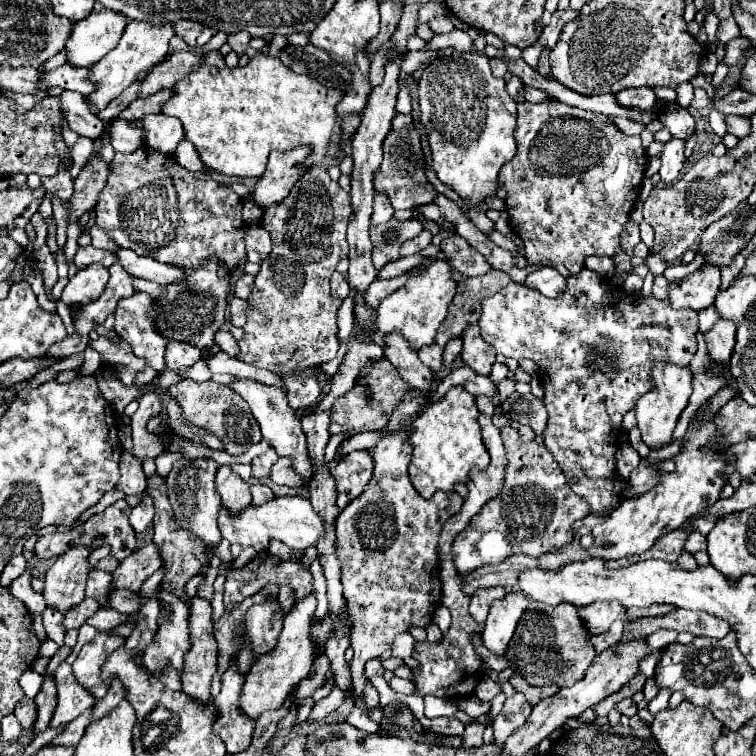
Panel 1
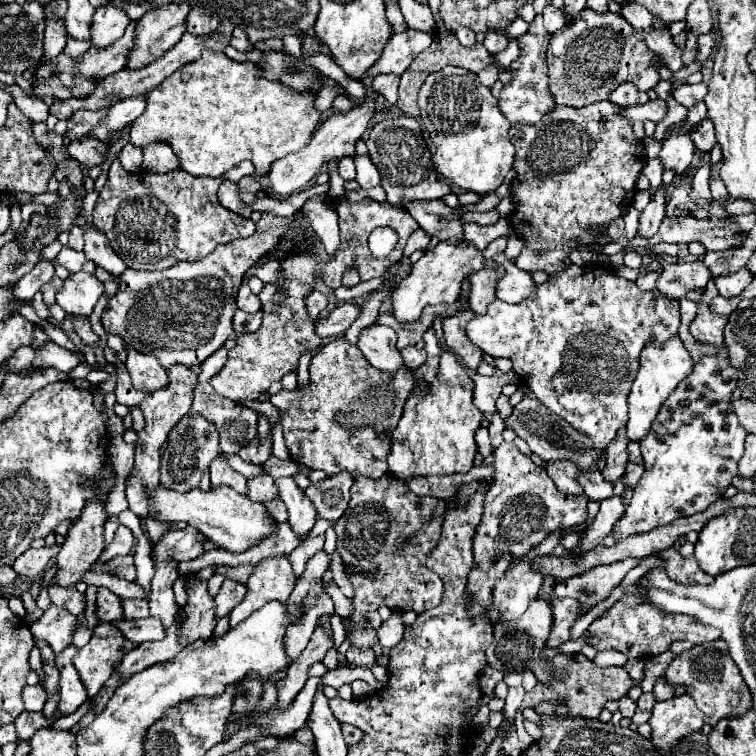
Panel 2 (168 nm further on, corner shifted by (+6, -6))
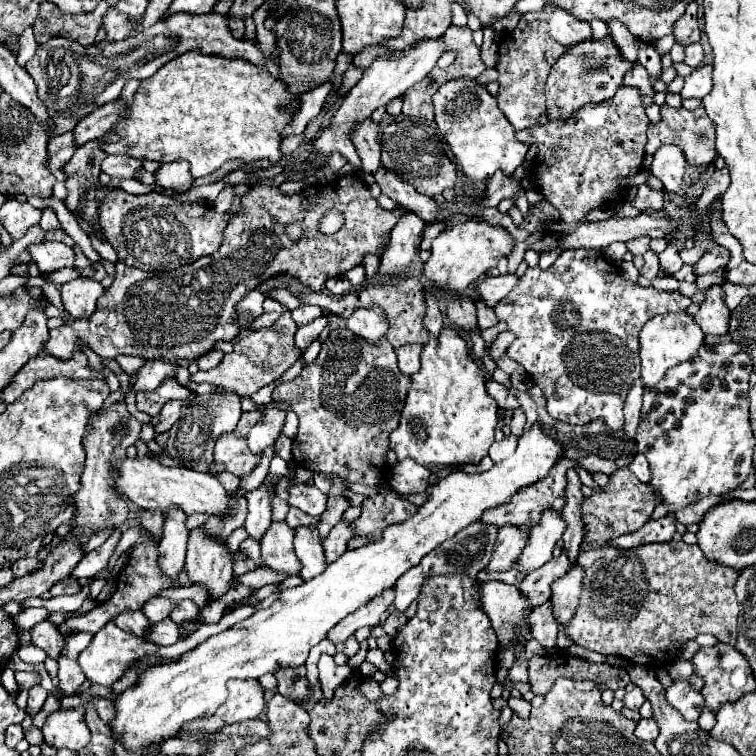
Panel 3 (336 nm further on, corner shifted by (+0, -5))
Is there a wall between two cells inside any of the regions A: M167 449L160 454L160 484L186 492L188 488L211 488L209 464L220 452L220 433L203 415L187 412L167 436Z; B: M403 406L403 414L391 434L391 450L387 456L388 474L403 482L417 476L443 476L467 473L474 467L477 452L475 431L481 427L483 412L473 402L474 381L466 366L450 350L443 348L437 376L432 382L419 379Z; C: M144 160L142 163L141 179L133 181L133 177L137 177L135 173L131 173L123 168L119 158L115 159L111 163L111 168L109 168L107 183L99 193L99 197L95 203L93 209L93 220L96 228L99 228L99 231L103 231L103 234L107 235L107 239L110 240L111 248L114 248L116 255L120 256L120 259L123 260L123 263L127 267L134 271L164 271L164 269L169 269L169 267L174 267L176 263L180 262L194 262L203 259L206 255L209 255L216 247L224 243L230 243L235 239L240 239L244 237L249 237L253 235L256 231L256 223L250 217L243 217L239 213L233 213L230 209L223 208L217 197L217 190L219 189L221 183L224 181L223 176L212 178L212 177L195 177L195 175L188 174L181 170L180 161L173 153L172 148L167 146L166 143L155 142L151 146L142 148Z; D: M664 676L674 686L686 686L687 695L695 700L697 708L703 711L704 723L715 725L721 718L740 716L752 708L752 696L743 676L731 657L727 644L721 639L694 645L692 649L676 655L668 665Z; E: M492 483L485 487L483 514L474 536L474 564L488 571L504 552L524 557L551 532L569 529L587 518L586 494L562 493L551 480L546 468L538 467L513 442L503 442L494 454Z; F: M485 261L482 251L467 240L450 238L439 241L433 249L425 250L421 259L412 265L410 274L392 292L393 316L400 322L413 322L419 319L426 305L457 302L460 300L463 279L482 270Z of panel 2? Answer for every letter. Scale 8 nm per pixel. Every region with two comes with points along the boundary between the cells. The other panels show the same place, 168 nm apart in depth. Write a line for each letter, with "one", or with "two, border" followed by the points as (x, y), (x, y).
A: one
B: one
C: two, border (180, 170), (177, 169), (165, 173), (143, 173)
D: one
E: one
F: one

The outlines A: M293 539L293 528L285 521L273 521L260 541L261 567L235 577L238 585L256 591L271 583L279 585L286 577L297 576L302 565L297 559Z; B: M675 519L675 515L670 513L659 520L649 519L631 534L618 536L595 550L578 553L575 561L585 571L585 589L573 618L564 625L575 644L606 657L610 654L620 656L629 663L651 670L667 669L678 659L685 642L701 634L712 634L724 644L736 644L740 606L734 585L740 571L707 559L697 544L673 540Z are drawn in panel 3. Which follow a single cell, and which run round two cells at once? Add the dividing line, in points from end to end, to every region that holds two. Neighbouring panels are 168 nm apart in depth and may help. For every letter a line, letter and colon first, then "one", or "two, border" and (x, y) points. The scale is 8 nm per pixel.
A: two, border (260, 567), (267, 567), (272, 571), (281, 573), (285, 577)
B: two, border (672, 540), (644, 543), (631, 549), (621, 549), (607, 543)

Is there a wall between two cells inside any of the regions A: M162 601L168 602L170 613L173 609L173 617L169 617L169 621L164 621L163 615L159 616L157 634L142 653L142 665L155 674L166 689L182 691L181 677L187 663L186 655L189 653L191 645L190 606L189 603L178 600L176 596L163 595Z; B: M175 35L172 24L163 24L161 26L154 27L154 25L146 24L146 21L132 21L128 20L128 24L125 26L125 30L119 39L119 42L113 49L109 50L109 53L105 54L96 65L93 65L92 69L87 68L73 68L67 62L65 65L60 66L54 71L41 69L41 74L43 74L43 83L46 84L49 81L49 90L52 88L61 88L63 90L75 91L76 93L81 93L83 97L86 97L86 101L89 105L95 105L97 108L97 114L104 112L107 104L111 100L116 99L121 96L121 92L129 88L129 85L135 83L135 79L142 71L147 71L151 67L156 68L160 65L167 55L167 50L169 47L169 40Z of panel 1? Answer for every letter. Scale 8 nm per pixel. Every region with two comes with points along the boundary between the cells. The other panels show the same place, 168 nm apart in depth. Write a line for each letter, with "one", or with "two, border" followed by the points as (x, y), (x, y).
A: one
B: two, border (89, 69), (87, 75), (93, 85), (93, 89), (85, 96)

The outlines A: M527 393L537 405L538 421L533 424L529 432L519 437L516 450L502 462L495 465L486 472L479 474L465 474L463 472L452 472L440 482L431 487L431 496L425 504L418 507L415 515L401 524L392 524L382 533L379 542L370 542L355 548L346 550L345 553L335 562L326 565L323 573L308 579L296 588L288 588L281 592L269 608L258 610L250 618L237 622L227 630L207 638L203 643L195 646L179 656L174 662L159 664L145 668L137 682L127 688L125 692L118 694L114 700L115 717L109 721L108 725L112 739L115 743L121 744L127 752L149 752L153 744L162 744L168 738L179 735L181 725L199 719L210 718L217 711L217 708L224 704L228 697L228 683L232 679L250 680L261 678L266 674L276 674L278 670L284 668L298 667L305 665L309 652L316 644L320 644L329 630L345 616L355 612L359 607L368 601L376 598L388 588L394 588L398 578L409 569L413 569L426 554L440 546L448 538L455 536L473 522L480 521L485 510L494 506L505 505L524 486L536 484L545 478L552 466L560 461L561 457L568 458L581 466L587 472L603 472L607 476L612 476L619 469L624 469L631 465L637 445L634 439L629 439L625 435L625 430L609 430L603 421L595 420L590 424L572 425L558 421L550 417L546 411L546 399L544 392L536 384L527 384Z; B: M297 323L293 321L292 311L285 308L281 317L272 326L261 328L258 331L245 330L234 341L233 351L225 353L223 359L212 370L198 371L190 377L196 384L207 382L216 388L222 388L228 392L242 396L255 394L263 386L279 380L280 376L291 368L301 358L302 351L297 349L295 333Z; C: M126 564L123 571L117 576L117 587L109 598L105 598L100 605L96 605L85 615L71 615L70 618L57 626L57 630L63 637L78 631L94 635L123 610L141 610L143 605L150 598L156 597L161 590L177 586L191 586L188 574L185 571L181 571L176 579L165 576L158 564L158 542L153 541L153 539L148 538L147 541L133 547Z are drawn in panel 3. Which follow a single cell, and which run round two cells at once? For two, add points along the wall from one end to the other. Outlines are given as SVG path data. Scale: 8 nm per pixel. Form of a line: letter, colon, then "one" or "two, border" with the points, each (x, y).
A: two, border (538, 421), (540, 428), (563, 448), (563, 456)
B: one
C: one

